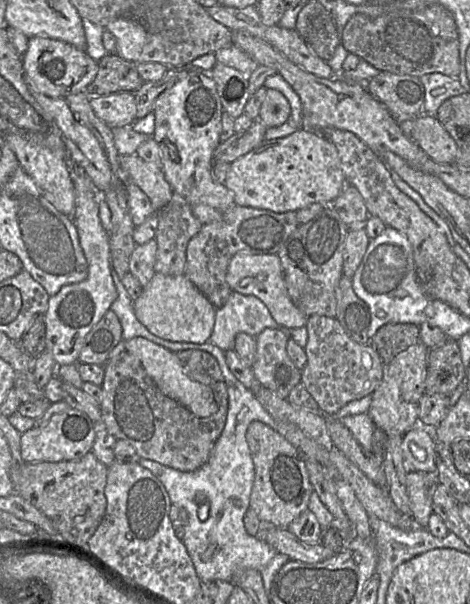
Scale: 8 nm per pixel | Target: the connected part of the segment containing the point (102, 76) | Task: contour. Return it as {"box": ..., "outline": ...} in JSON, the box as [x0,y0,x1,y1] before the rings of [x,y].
{"box":[85,53,144,97],"outline":[[[117,53],[105,55],[98,61],[97,74],[85,92],[91,97],[135,92],[144,84],[137,71],[138,63],[125,60]]]}

